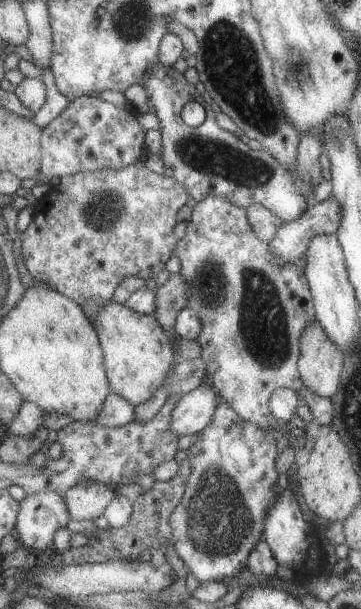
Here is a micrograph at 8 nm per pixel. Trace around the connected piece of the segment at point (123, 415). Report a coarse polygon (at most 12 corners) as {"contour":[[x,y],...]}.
{"contour":[[111,392],[95,421],[108,428],[135,421],[136,407]]}

